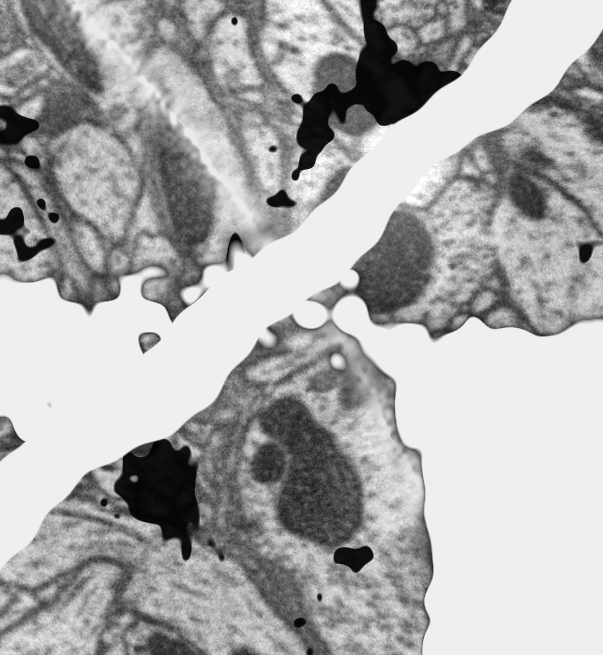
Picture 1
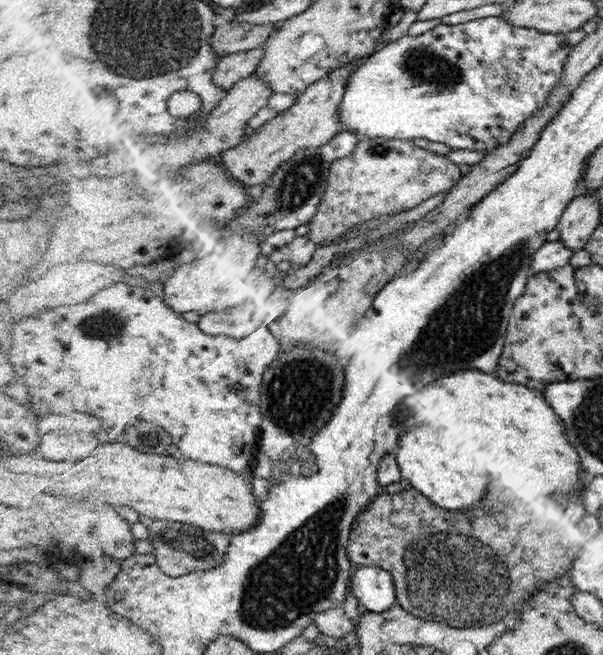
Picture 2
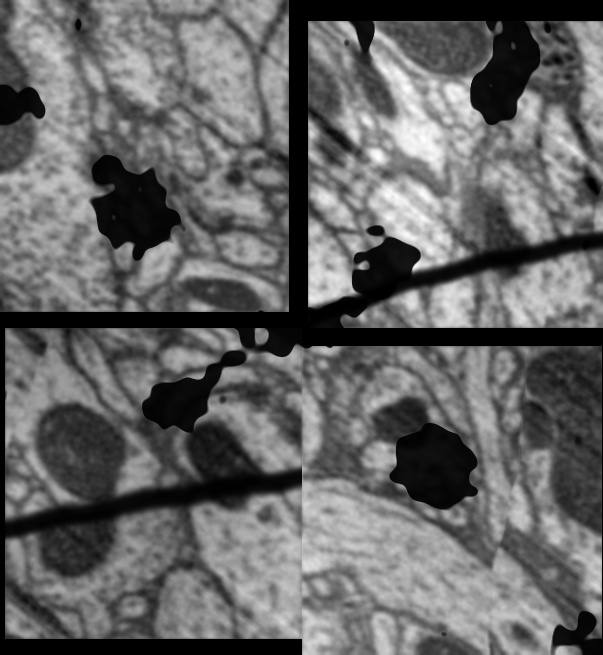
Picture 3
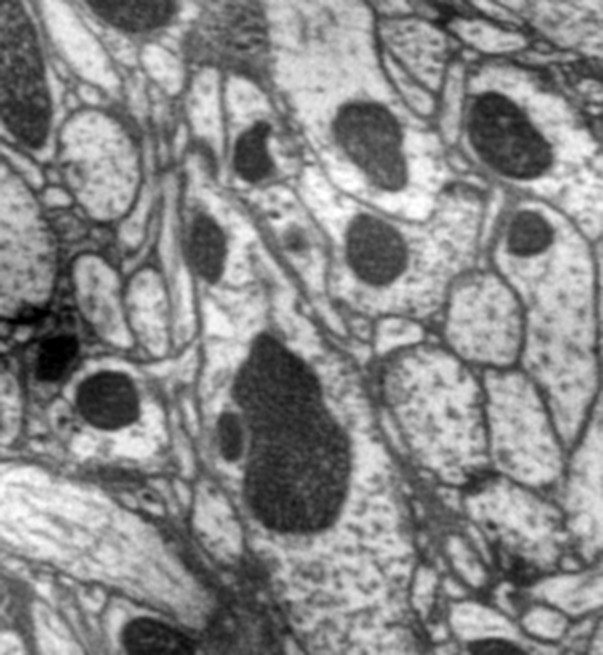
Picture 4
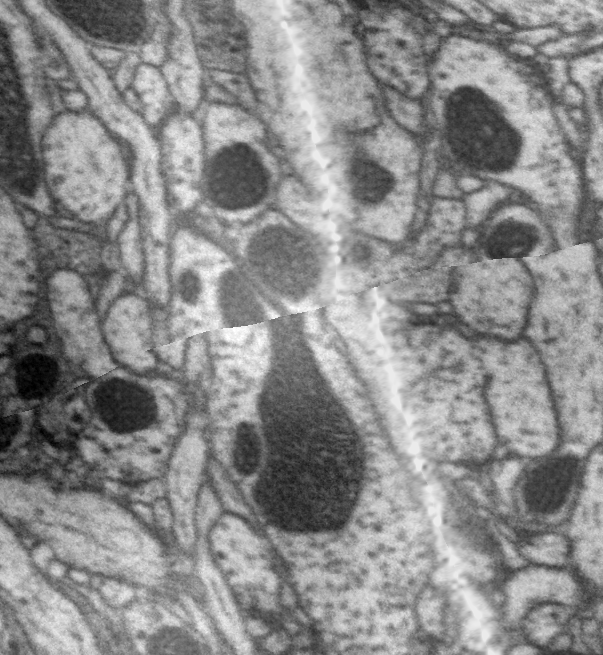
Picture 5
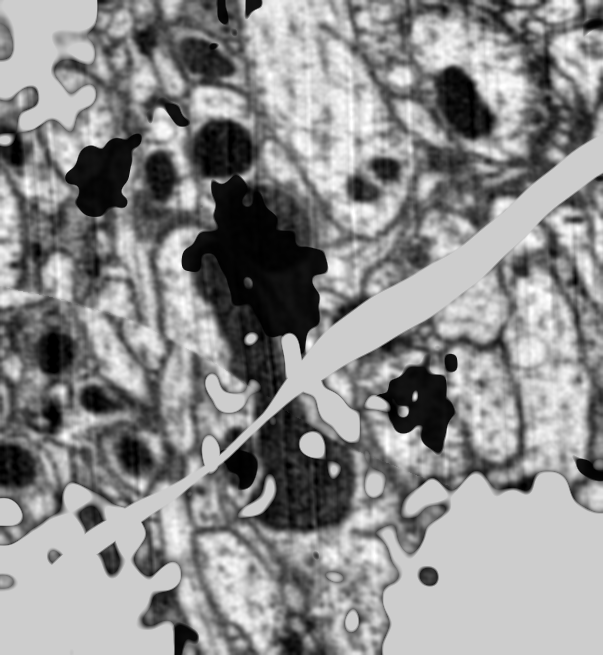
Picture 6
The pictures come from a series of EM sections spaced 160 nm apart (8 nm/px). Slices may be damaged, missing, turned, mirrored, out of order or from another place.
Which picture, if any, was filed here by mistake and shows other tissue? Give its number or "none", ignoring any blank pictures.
2

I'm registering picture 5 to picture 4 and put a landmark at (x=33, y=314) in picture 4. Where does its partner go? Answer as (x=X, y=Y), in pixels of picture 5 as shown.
(x=18, y=329)

